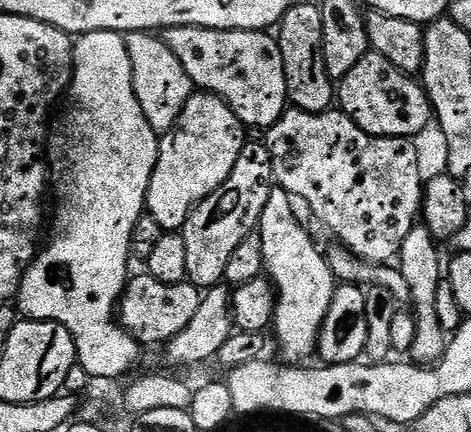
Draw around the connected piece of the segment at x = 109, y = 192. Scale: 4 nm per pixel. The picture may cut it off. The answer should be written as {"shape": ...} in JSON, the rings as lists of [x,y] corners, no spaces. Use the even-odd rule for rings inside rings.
{"shape":[[[94,31],[93,33],[82,33],[79,34],[75,38],[74,48],[72,51],[72,83],[70,86],[70,98],[72,97],[72,110],[68,113],[68,118],[64,121],[64,126],[60,129],[60,134],[53,136],[51,138],[49,147],[48,147],[48,164],[50,166],[50,185],[54,190],[56,189],[56,222],[52,225],[52,238],[47,241],[46,244],[37,252],[36,260],[32,262],[30,268],[24,272],[24,278],[22,279],[22,283],[20,284],[20,291],[18,294],[18,302],[20,301],[20,305],[18,304],[18,309],[21,314],[25,318],[34,320],[34,321],[53,321],[54,323],[58,323],[62,327],[66,327],[66,331],[70,331],[70,335],[74,339],[74,343],[76,344],[76,360],[79,365],[82,366],[87,372],[89,378],[96,379],[96,377],[120,377],[123,373],[128,373],[132,368],[135,367],[136,364],[140,361],[140,349],[142,350],[141,342],[137,341],[135,337],[132,336],[131,333],[128,332],[127,329],[124,328],[123,324],[118,320],[118,306],[123,298],[125,289],[128,288],[128,282],[130,280],[130,272],[128,273],[128,261],[131,262],[133,260],[132,255],[132,236],[134,235],[134,227],[138,223],[138,219],[140,217],[145,216],[146,213],[146,202],[148,200],[148,188],[150,187],[150,175],[154,175],[154,167],[156,166],[156,160],[158,159],[158,155],[160,154],[160,137],[158,134],[152,130],[150,127],[150,123],[146,123],[146,115],[142,115],[142,107],[138,103],[138,99],[136,98],[136,92],[134,91],[134,83],[132,82],[132,68],[130,67],[130,55],[128,54],[128,42],[125,40],[121,34],[111,33],[110,31]]]}

